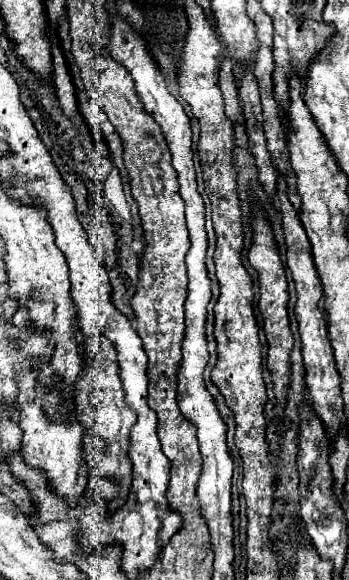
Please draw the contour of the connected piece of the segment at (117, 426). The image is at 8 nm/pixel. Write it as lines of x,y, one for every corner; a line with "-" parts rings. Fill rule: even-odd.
101,340
103,344
103,358
101,358
101,372
107,374
107,402
93,402
89,410
83,410
83,424
89,434
101,438
105,442
105,454
87,454
87,464
89,464
89,484
87,492
95,492
95,484
91,482
95,476
117,476
123,484
123,492
127,492
127,478
131,478
131,460
129,460
129,438
131,438
131,426
135,424
135,414
131,414
131,408
127,408
123,400
123,390
119,382
119,372
117,372
117,352
115,346
109,340

